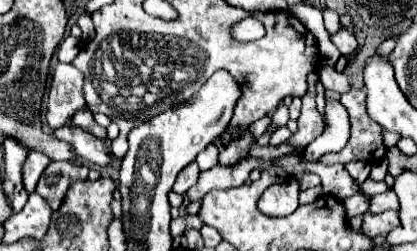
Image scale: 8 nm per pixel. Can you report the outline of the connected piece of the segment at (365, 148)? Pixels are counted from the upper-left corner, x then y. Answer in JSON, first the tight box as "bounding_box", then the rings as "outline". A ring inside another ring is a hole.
{"bounding_box":[321,88,385,164],"outline":[[[351,88],[347,94],[341,96],[341,104],[349,112],[351,120],[351,138],[347,146],[337,154],[321,156],[323,164],[347,164],[351,160],[365,160],[365,162],[379,162],[385,158],[385,144],[381,140],[381,126],[373,124],[365,108],[365,90]]]}

